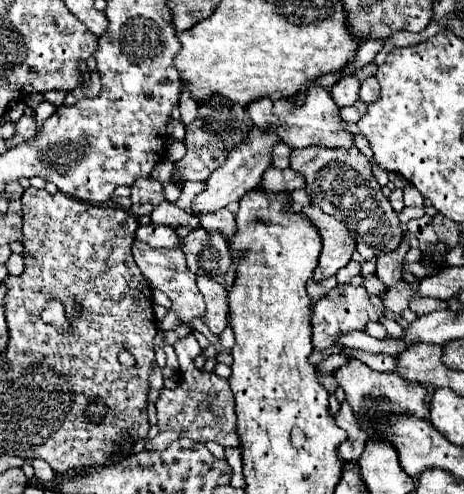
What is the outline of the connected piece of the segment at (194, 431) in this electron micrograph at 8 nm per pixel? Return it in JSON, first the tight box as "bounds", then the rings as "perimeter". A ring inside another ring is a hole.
{"bounds":[146,335,240,451],"perimeter":[[[188,335],[174,344],[180,373],[180,381],[176,391],[162,389],[160,399],[156,403],[158,409],[158,427],[160,433],[150,439],[146,449],[152,449],[156,445],[156,451],[164,451],[170,443],[174,443],[180,437],[188,437],[194,441],[216,441],[222,447],[238,447],[240,437],[236,433],[236,413],[234,413],[234,397],[230,391],[228,381],[220,379],[216,373],[200,371],[194,365],[194,359],[200,355],[200,345],[194,335]]]}

